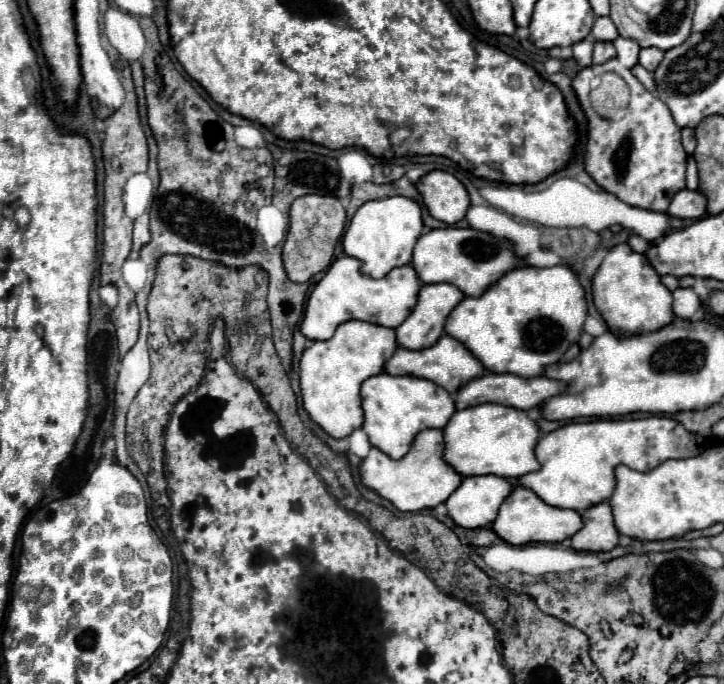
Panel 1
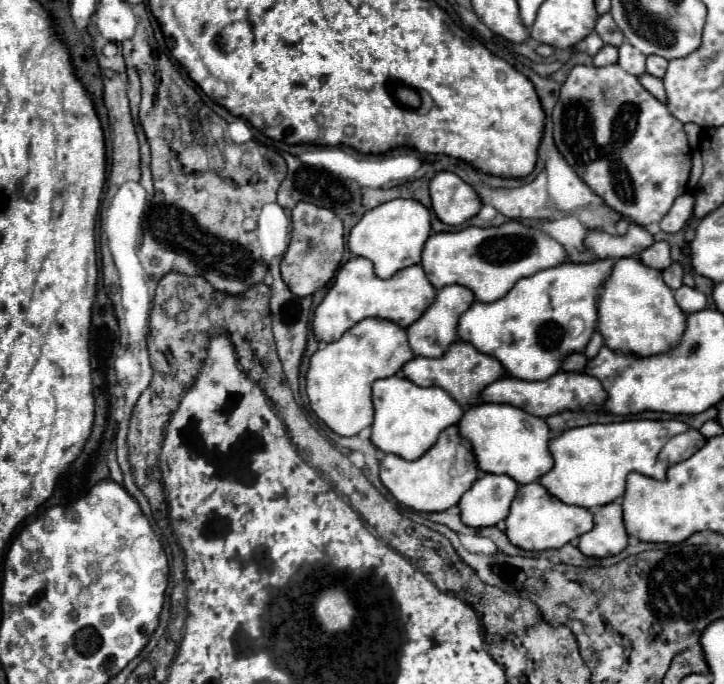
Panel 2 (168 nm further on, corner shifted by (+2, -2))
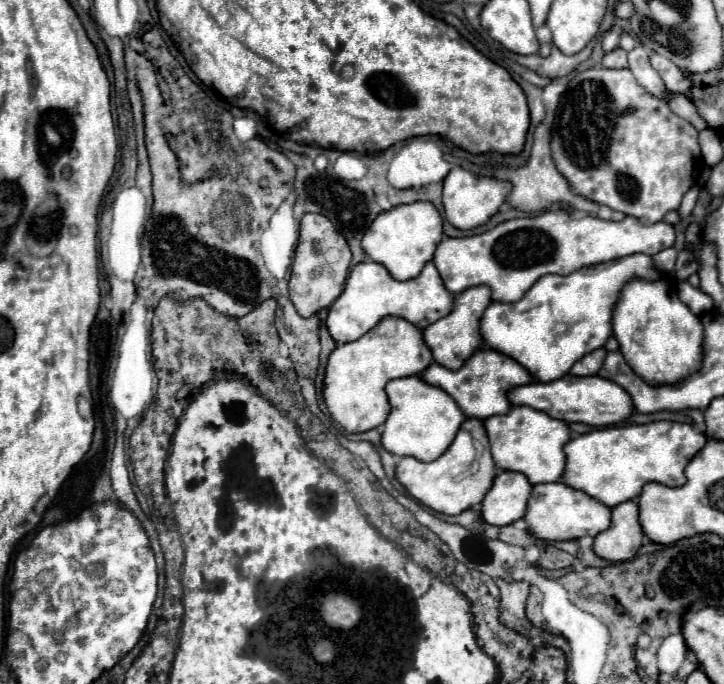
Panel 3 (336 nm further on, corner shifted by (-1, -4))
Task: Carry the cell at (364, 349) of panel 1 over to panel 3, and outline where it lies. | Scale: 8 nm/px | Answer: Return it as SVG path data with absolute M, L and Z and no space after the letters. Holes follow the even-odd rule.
M384 317L376 327L372 327L366 335L362 335L358 341L352 343L342 343L338 345L326 367L326 379L324 379L324 401L338 425L342 425L348 433L362 433L374 427L380 427L388 415L390 415L390 401L384 391L386 383L398 377L408 377L408 375L420 375L430 363L432 363L432 351L426 347L422 329L412 325L406 319L400 317Z

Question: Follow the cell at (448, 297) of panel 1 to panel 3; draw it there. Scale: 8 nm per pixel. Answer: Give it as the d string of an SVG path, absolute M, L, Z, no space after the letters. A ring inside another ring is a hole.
M486 285L470 287L454 299L456 307L450 315L446 315L444 319L440 319L424 329L424 341L430 347L436 363L444 365L446 369L456 371L456 369L460 369L460 365L464 365L464 361L468 361L468 357L472 357L472 353L476 353L476 349L480 349L484 345L482 335L480 335L480 319L490 303L492 303L492 293Z

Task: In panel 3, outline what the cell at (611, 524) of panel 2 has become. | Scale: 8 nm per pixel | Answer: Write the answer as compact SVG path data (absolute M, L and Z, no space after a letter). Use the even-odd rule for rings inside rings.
M626 501L612 509L612 525L594 537L598 557L612 563L632 559L642 547L642 527L638 521L638 503Z

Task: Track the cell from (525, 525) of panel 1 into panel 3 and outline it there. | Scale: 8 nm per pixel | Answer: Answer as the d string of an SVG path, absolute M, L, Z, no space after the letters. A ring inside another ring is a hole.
M564 481L556 483L540 483L534 485L530 501L528 501L528 511L524 515L530 533L536 539L546 539L546 541L568 541L568 539L580 539L584 535L596 537L600 531L608 529L610 525L610 507L604 503L592 499L584 491L578 491Z

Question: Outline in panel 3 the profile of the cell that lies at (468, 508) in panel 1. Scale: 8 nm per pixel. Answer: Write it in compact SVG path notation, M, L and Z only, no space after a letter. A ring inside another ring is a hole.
M500 471L482 501L482 517L490 525L510 525L524 517L532 485L522 473Z

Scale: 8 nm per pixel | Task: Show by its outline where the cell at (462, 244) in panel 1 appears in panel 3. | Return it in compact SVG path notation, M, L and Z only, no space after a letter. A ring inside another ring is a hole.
M560 209L544 211L538 217L512 219L472 237L446 237L434 253L434 265L446 289L454 295L468 287L488 285L494 301L514 303L520 301L520 297L524 297L524 293L542 275L570 275L586 265L612 261L632 253L656 255L662 249L672 247L674 241L676 227L664 221L644 225L636 217L626 217L624 221L604 221L594 215L586 215L576 219L570 211Z

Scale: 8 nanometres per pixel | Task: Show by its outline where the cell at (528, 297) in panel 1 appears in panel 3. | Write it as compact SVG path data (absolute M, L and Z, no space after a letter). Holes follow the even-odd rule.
M636 253L636 255L620 257L616 261L600 263L596 267L578 269L570 275L544 275L520 301L490 303L480 323L482 339L492 349L516 359L538 381L554 381L556 377L564 377L578 359L582 359L584 355L592 353L598 347L604 347L606 339L612 335L612 311L616 301L620 299L620 291L628 281L634 281L636 277L640 277L642 281L660 281L664 279L664 273L656 269L650 255Z

